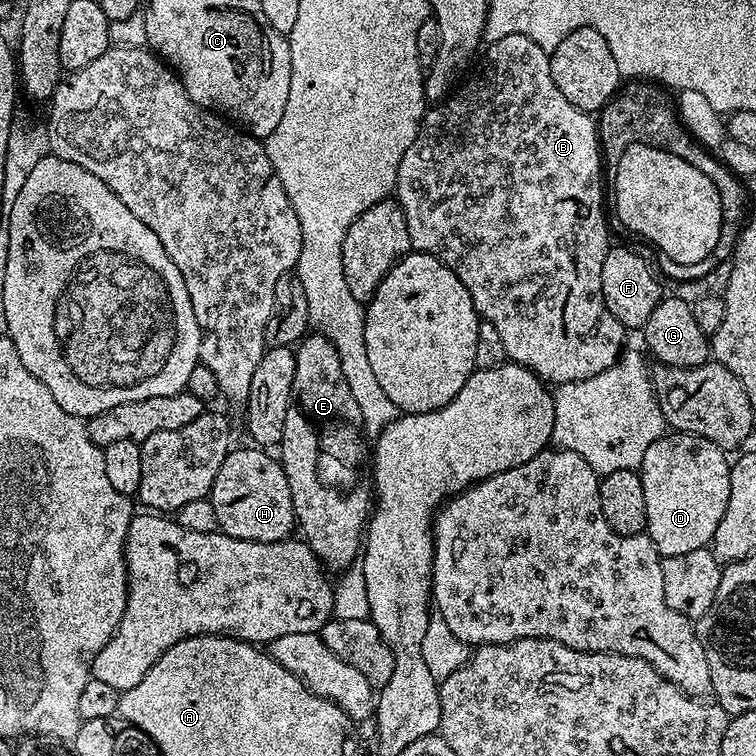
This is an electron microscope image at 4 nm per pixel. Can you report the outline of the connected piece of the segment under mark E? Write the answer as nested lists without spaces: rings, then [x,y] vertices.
[[[309,334],[295,345],[293,402],[286,410],[286,422],[278,445],[278,459],[290,482],[290,494],[296,511],[299,535],[319,558],[329,573],[343,574],[357,563],[365,542],[370,509],[374,504],[374,485],[370,475],[370,448],[364,445],[366,433],[362,422],[362,410],[350,394],[350,386],[342,375],[342,362],[338,362],[338,350],[326,337]]]

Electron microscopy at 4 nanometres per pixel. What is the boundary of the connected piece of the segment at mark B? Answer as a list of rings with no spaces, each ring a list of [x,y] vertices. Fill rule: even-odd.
[[[506,34],[506,38],[498,38],[498,42],[483,49],[483,56],[484,65],[477,70],[473,80],[465,79],[451,95],[433,103],[425,111],[410,150],[402,154],[394,198],[406,214],[406,230],[410,230],[413,249],[438,258],[438,262],[446,265],[456,275],[458,282],[470,290],[477,316],[498,330],[511,363],[528,368],[552,386],[594,378],[594,374],[602,374],[602,370],[614,366],[626,348],[626,329],[616,321],[614,314],[610,314],[602,294],[602,262],[606,262],[610,241],[608,224],[604,221],[604,180],[600,177],[602,153],[597,121],[589,113],[578,110],[574,102],[566,102],[562,90],[554,86],[549,53],[544,52],[538,42],[530,42],[526,34]]]

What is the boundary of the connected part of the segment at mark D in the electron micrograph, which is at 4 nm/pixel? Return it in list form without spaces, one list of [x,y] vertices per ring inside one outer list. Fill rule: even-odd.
[[[673,431],[660,436],[658,442],[650,442],[650,450],[646,450],[646,458],[642,458],[638,471],[642,478],[642,494],[646,494],[646,534],[654,542],[661,557],[690,554],[690,550],[711,545],[718,530],[718,522],[722,522],[730,502],[732,470],[730,460],[724,456],[727,456],[725,449],[714,446],[714,442],[701,436],[692,436],[689,432]]]

